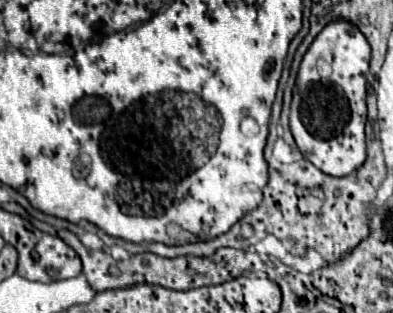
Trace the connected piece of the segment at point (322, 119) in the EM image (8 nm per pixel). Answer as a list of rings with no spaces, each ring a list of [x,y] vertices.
[[[332,20],[304,54],[292,92],[290,130],[306,160],[330,176],[348,176],[366,160],[366,72],[370,44],[358,26]]]

